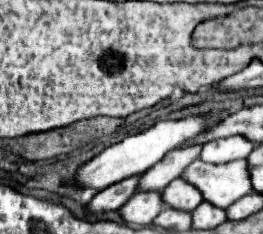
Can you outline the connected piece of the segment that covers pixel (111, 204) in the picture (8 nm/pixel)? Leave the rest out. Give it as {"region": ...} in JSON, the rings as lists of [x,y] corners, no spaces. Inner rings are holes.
{"region":[[[136,176],[122,180],[120,184],[108,186],[106,190],[98,192],[90,204],[86,206],[86,212],[90,214],[98,214],[98,212],[108,212],[108,210],[118,210],[120,204],[124,204],[134,192],[132,192],[132,184],[136,184]]]}

